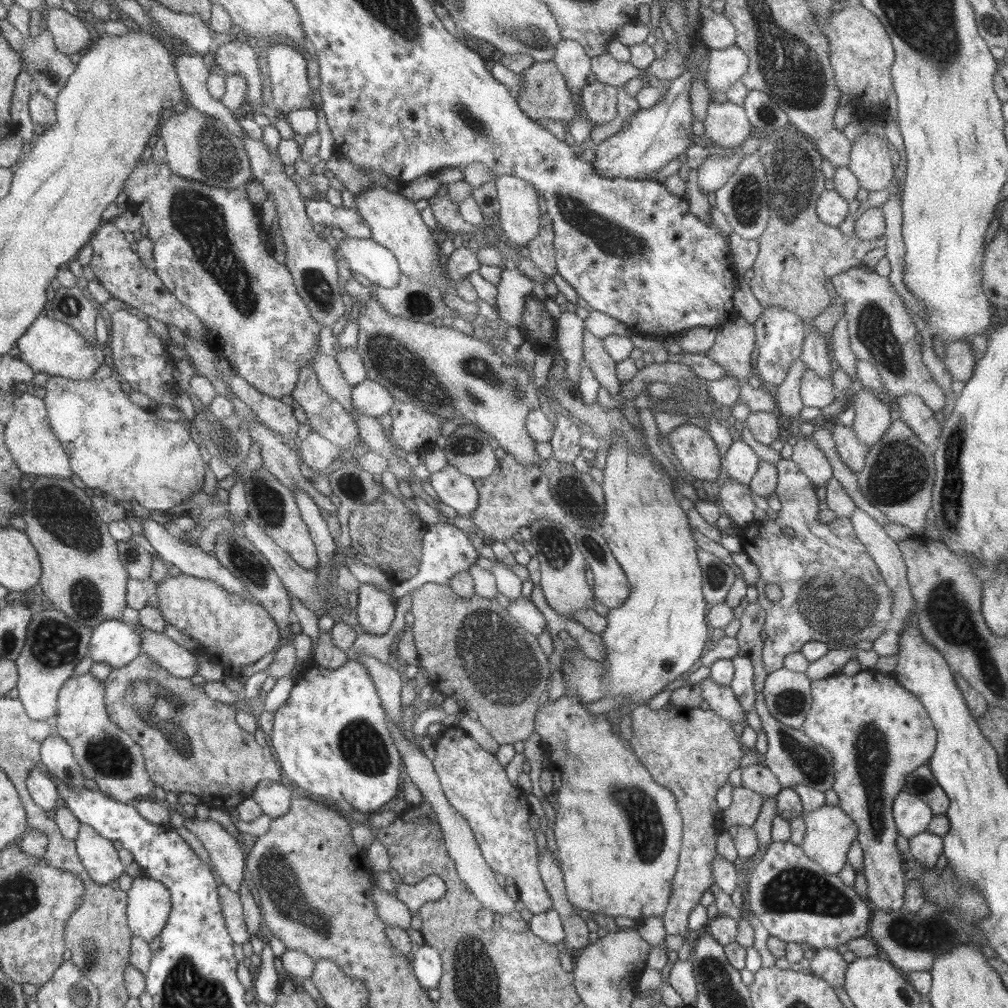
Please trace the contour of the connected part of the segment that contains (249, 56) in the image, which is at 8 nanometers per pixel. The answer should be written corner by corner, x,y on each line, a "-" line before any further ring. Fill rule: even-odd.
239,37
224,45
214,45
214,50
217,70
228,75
239,74
248,85
246,99
249,105
263,105
263,77
257,54
250,42

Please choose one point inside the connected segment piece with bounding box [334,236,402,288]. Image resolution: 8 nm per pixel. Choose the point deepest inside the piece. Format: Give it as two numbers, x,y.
364,256

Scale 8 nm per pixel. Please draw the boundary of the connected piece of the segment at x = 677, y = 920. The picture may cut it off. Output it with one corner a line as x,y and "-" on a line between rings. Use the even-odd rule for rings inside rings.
672,702
662,707
662,710
651,710
646,703
638,704
629,715
632,723
632,738
629,740
634,754
648,769
652,778
667,788
675,796
676,804
683,822
682,846
679,852
679,863
672,881
672,892
669,904
662,921
666,935
688,938
688,918
692,909
700,904
702,894
714,882
711,862
716,856
716,840
721,832
720,813
723,811
716,804
716,792
722,788
730,772
740,766
741,758
748,751
741,744
740,736
734,732
731,722
718,716
709,709
675,706

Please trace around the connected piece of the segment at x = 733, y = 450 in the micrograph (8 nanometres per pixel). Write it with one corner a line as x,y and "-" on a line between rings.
736,440
730,446
728,454
724,456
721,475
717,482
721,486
723,478
730,477
740,484
749,486
754,474
758,472
758,466
760,466
760,459
753,449
743,440

